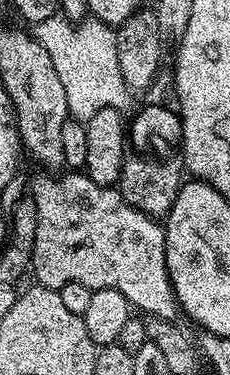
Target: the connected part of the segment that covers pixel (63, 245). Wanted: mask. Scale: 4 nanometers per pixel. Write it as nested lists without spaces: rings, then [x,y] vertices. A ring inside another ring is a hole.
[[[68,171],[55,181],[55,176],[44,175],[33,183],[30,195],[38,207],[38,231],[34,234],[34,251],[30,273],[35,284],[59,291],[66,283],[83,283],[94,289],[113,289],[126,295],[129,306],[148,317],[177,320],[180,305],[170,283],[166,267],[166,239],[164,226],[157,218],[138,211],[120,194],[119,188],[99,185],[80,171]]]

